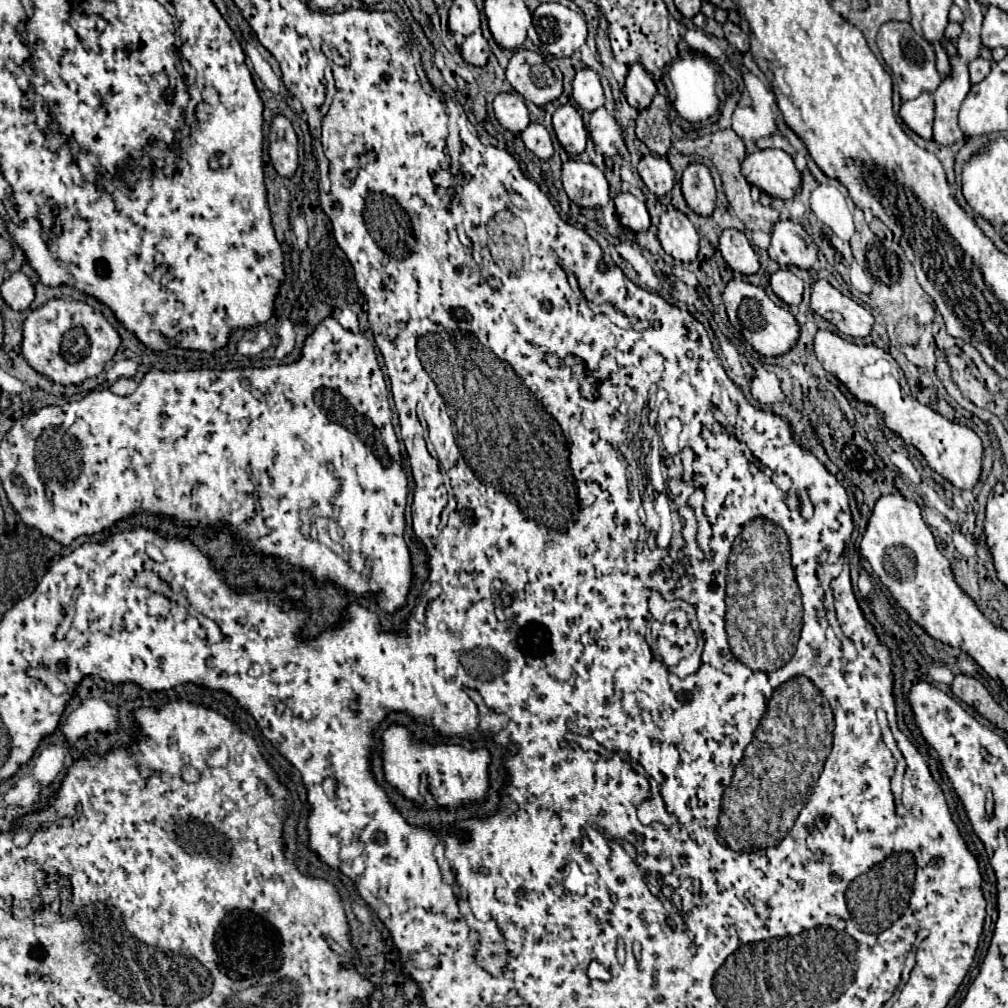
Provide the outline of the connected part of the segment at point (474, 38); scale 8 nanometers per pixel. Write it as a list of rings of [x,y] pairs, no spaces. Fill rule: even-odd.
[[[482,31],[468,35],[466,41],[460,45],[460,53],[462,53],[464,61],[470,65],[476,65],[476,67],[486,65],[488,55],[490,55],[490,47],[488,47],[488,41],[482,37]]]

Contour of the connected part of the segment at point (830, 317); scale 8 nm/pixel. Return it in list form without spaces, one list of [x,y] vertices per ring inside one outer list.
[[[818,279],[814,283],[810,305],[820,317],[824,317],[838,331],[842,331],[850,337],[864,339],[872,331],[874,317],[870,315],[870,311],[866,311],[862,305],[858,305],[850,297],[844,297],[840,291],[836,291],[824,279]]]

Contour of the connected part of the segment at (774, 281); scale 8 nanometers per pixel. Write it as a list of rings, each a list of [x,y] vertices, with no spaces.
[[[780,269],[770,277],[770,287],[786,305],[800,305],[802,301],[802,279],[792,275],[788,269]]]

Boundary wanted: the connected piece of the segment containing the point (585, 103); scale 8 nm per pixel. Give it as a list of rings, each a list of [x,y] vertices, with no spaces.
[[[582,69],[576,73],[574,83],[572,83],[572,95],[574,95],[576,103],[584,111],[590,111],[590,113],[604,105],[602,85],[600,85],[598,75],[592,69]]]

